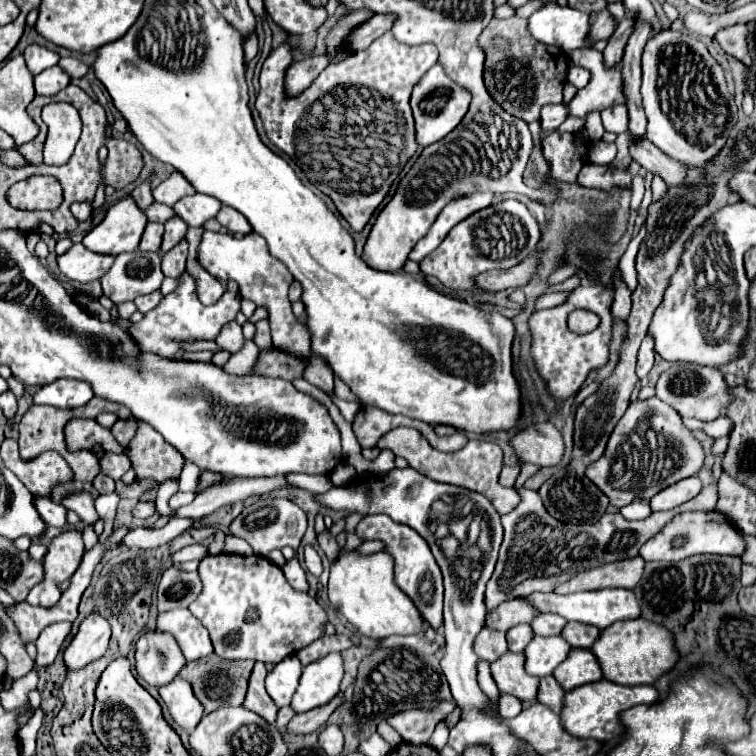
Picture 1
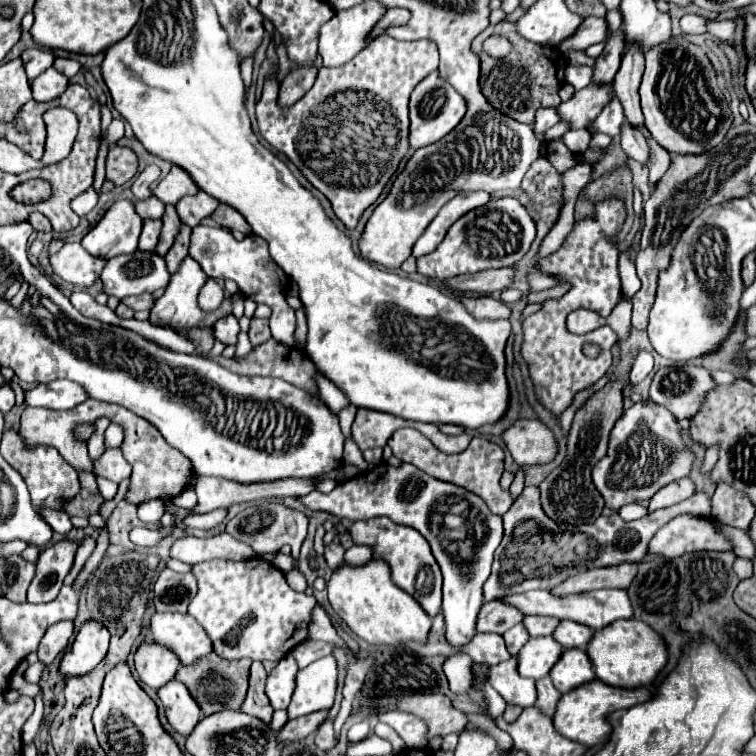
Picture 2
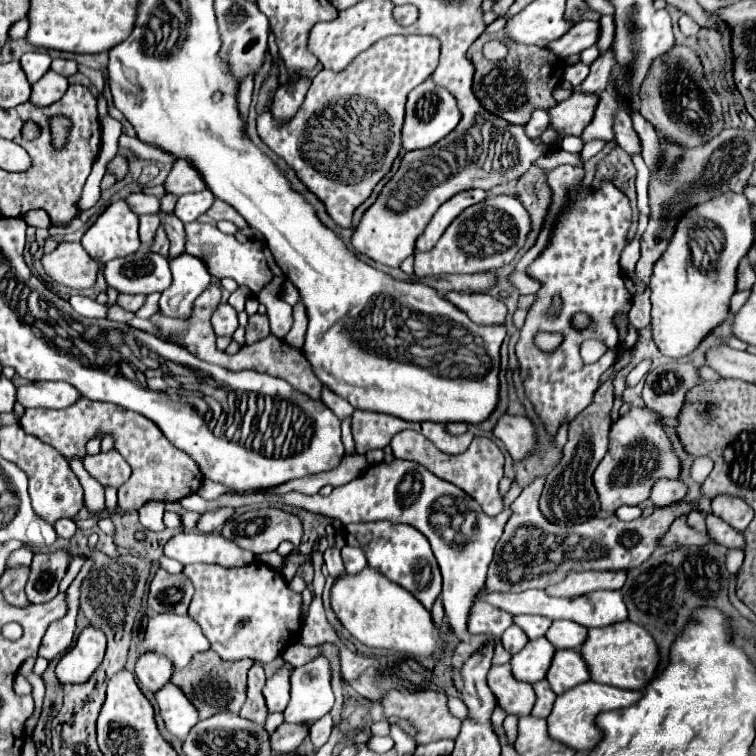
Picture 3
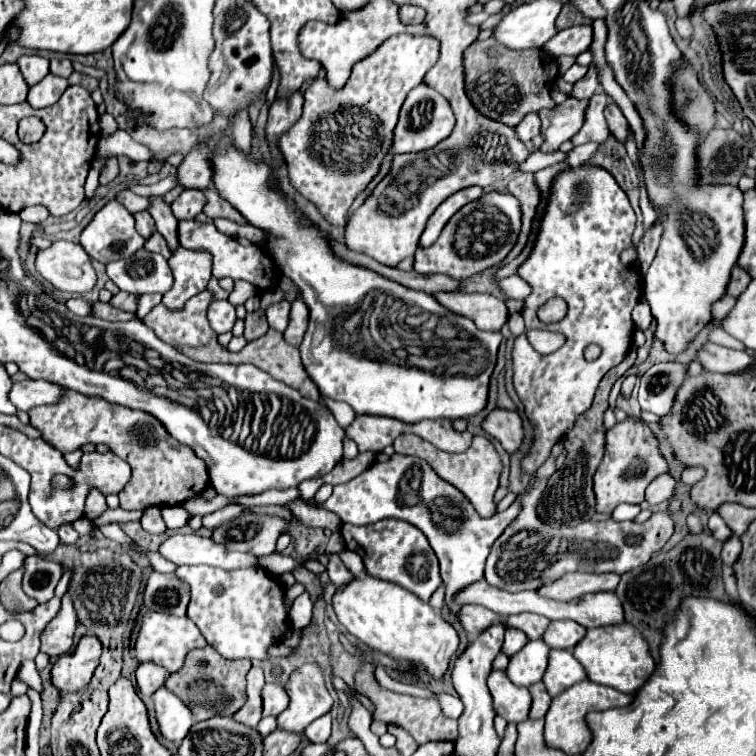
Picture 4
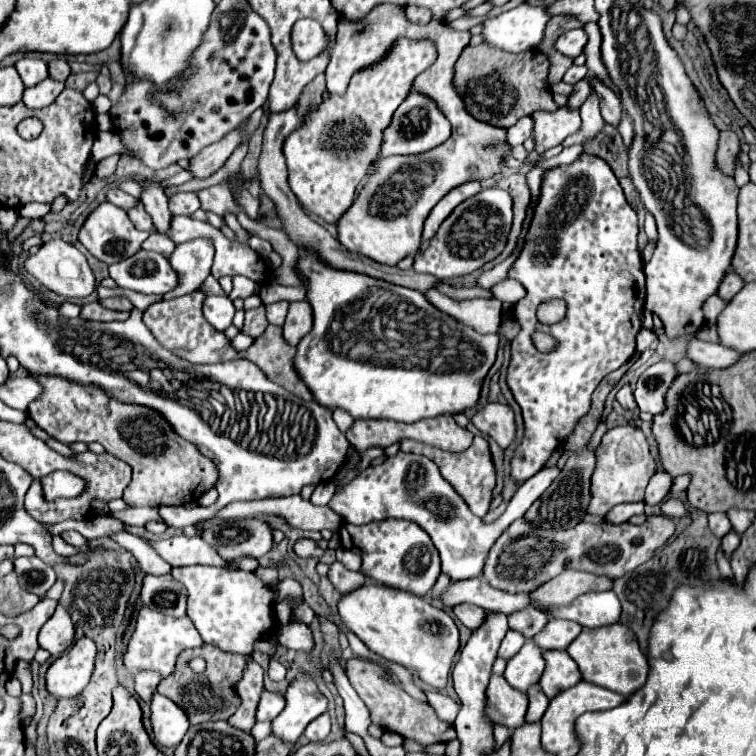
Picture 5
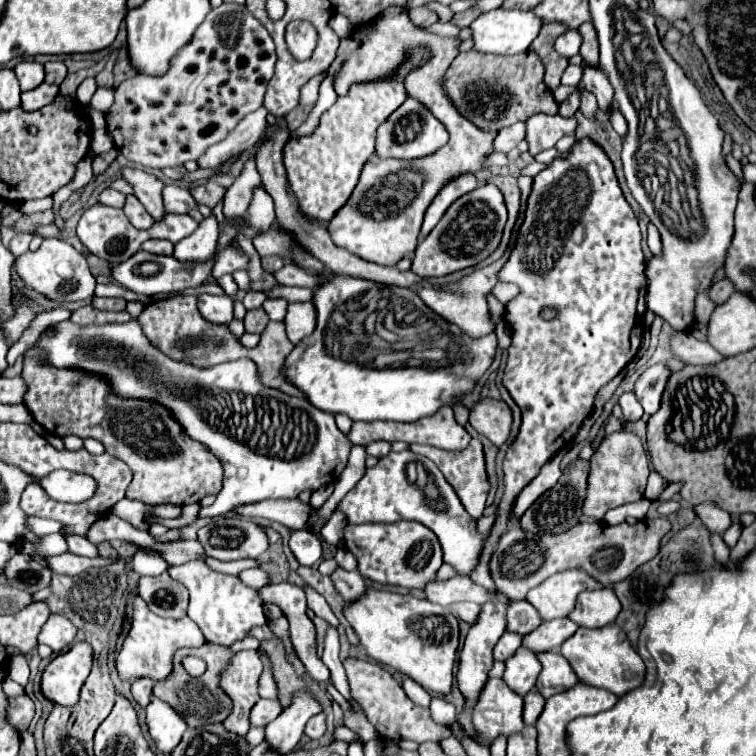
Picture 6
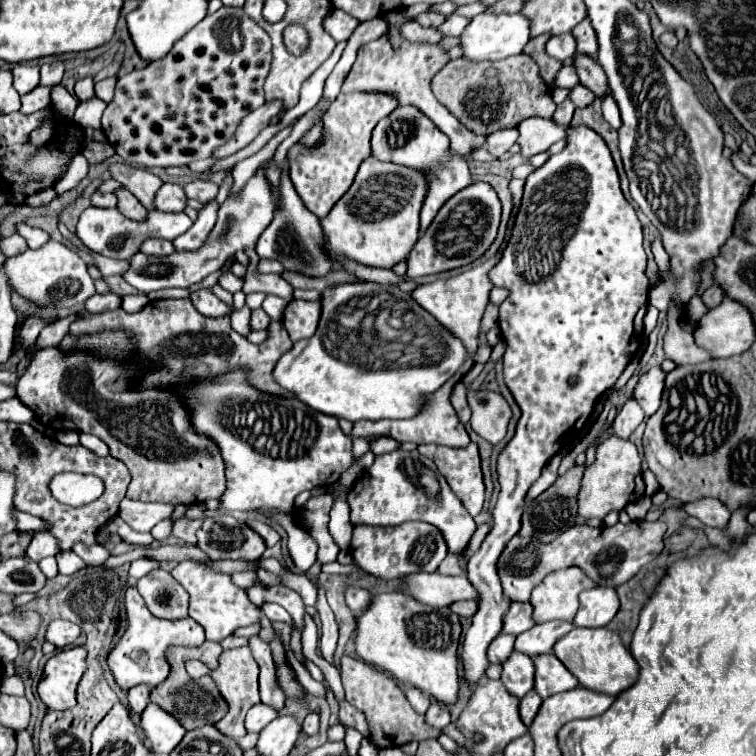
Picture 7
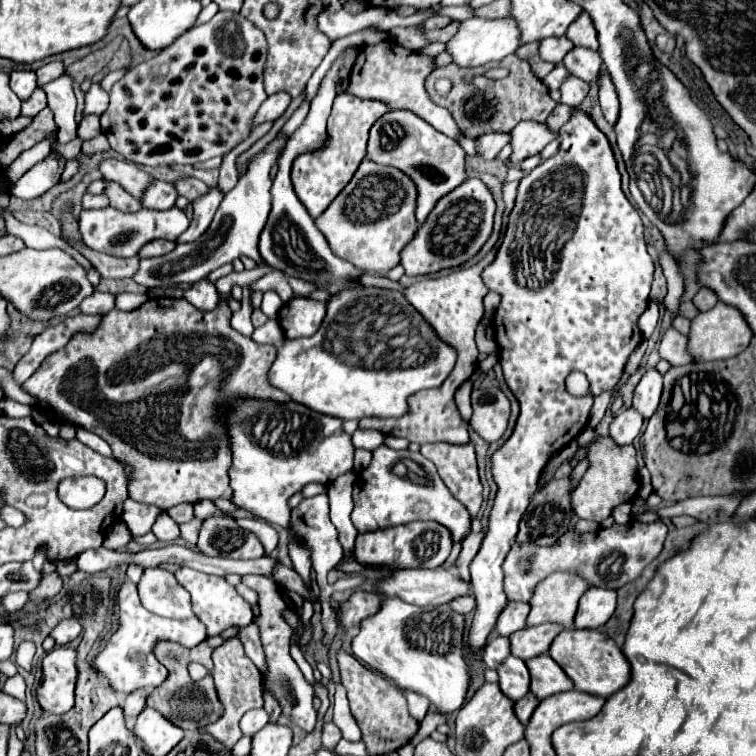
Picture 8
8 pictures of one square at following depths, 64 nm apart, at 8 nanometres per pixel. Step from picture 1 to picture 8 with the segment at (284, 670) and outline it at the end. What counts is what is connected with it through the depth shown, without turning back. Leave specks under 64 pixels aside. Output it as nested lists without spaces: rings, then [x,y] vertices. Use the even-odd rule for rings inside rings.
[[[252,710],[252,712],[246,712],[240,720],[240,730],[244,736],[254,736],[258,730],[262,730],[264,726],[268,724],[268,714],[266,710]]]

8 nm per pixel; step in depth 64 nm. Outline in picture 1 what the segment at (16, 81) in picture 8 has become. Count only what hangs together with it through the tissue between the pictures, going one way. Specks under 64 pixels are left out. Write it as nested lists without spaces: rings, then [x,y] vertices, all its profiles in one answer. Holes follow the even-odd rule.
[[[30,44],[24,50],[24,60],[26,60],[26,66],[32,72],[32,76],[38,76],[48,66],[54,66],[60,60],[60,56],[56,52],[52,52],[52,50],[48,50],[46,46]]]

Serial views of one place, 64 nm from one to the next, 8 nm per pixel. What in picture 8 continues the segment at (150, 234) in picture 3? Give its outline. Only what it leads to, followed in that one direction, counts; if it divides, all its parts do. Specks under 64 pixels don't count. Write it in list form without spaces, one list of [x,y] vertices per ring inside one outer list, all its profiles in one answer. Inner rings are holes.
[[[106,180],[104,194],[108,196],[110,206],[116,208],[116,210],[122,210],[122,212],[136,212],[136,210],[140,210],[140,202],[132,194],[128,194],[124,188],[120,188],[116,182],[108,182]]]

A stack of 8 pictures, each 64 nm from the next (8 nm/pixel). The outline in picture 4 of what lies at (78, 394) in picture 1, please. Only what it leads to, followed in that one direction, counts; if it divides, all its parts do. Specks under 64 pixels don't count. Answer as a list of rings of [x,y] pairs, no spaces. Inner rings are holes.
[[[28,378],[28,380],[12,384],[12,390],[8,392],[8,400],[18,410],[30,410],[34,406],[54,404],[56,400],[60,400],[60,392],[62,392],[60,384]]]

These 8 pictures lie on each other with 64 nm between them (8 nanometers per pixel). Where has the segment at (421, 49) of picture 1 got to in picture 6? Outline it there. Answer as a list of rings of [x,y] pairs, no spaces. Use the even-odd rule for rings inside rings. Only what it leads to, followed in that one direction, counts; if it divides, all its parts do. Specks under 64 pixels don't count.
[[[416,50],[412,54],[412,62],[404,66],[396,80],[382,80],[380,84],[356,84],[356,88],[350,88],[346,96],[338,96],[336,104],[322,114],[314,134],[294,138],[284,146],[288,182],[300,202],[302,212],[328,222],[334,212],[346,204],[360,176],[360,168],[368,156],[374,154],[376,128],[406,100],[404,86],[400,84],[402,74],[418,66],[426,56],[426,50]]]

